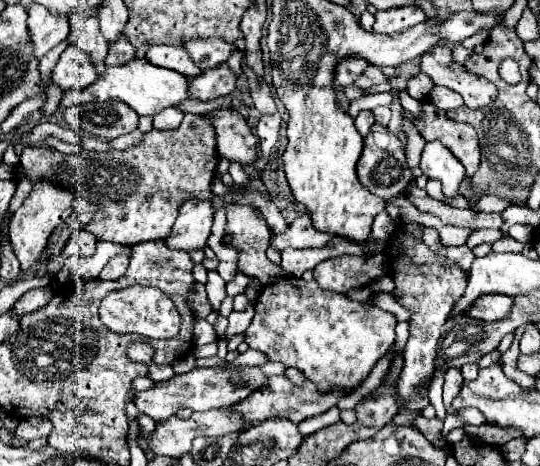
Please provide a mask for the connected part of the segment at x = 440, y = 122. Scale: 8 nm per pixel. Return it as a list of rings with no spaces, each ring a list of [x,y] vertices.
[[[424,100],[424,118],[422,122],[416,122],[416,126],[424,140],[442,142],[464,164],[466,174],[474,176],[480,166],[480,146],[478,136],[472,132],[474,128],[470,124],[446,118],[444,110]]]

